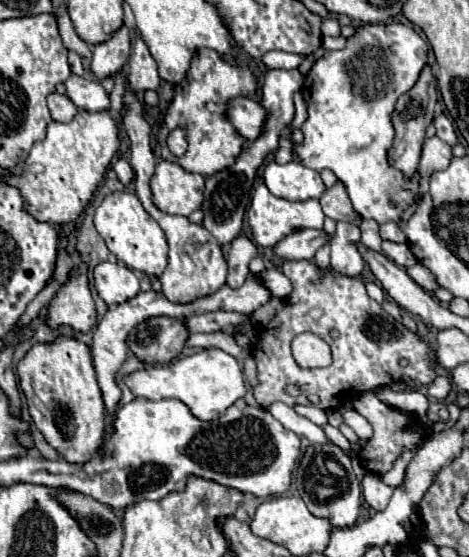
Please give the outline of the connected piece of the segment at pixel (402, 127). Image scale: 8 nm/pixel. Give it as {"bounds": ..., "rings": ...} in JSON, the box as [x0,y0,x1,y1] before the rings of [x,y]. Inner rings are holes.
{"bounds":[390,65,438,177],"rings":[[[426,65],[420,73],[418,83],[398,99],[396,111],[392,113],[392,123],[394,123],[394,129],[396,129],[396,137],[394,137],[394,145],[390,149],[390,163],[394,167],[398,167],[406,177],[412,177],[412,173],[418,169],[418,163],[420,163],[424,131],[432,123],[434,107],[436,107],[436,99],[438,99],[436,85],[438,85],[436,75],[434,75],[432,67]]]}

